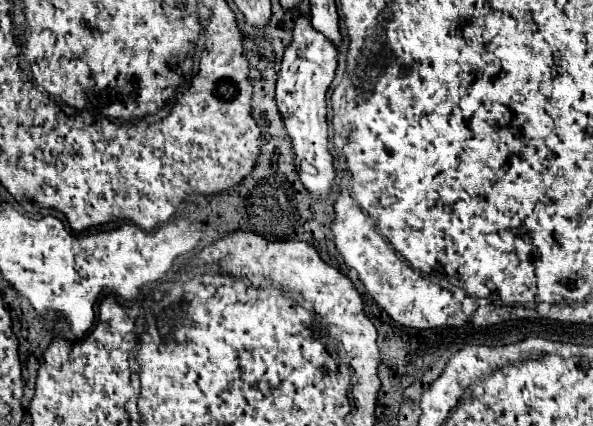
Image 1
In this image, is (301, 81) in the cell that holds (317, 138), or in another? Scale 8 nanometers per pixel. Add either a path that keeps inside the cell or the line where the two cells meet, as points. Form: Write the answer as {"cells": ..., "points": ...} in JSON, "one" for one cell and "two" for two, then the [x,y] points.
{"cells":"one","points":[[308,87],[304,77]]}

